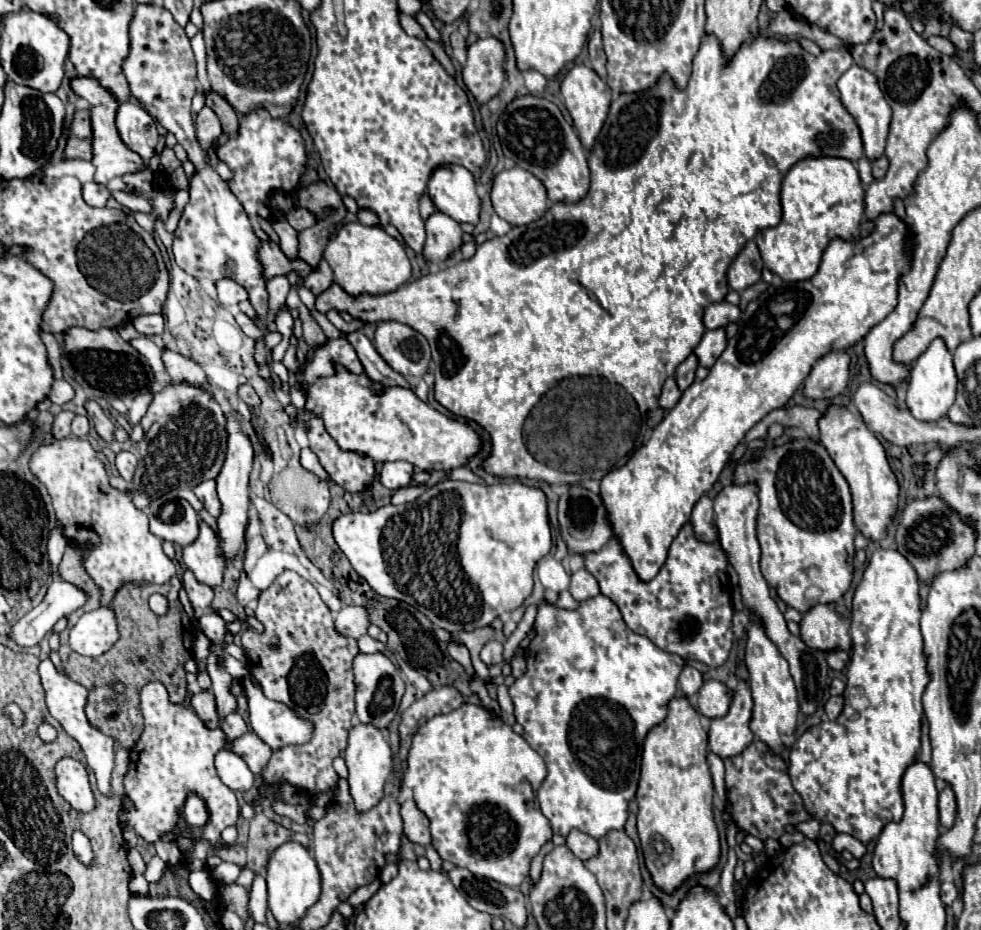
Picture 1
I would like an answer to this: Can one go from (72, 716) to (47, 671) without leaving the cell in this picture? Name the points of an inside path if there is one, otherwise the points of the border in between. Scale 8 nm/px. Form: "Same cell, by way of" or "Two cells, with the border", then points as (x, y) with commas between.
Same cell, by way of (56, 694)

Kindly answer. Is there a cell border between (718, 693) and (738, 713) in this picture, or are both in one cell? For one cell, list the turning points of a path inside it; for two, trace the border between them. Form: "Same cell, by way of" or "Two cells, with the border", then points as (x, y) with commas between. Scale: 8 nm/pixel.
Two cells, with the border (709, 720), (715, 718), (722, 718), (723, 716), (727, 715), (727, 712), (729, 712), (729, 708), (731, 707), (732, 691)

